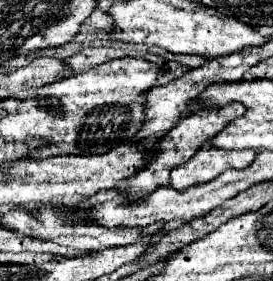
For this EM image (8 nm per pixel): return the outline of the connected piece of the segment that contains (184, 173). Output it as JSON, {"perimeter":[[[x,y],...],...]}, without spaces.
{"perimeter":[[[213,145],[203,147],[189,161],[171,169],[171,187],[183,191],[191,185],[207,183],[227,169],[245,169],[253,161],[253,157],[257,157],[253,149],[227,151]]]}

